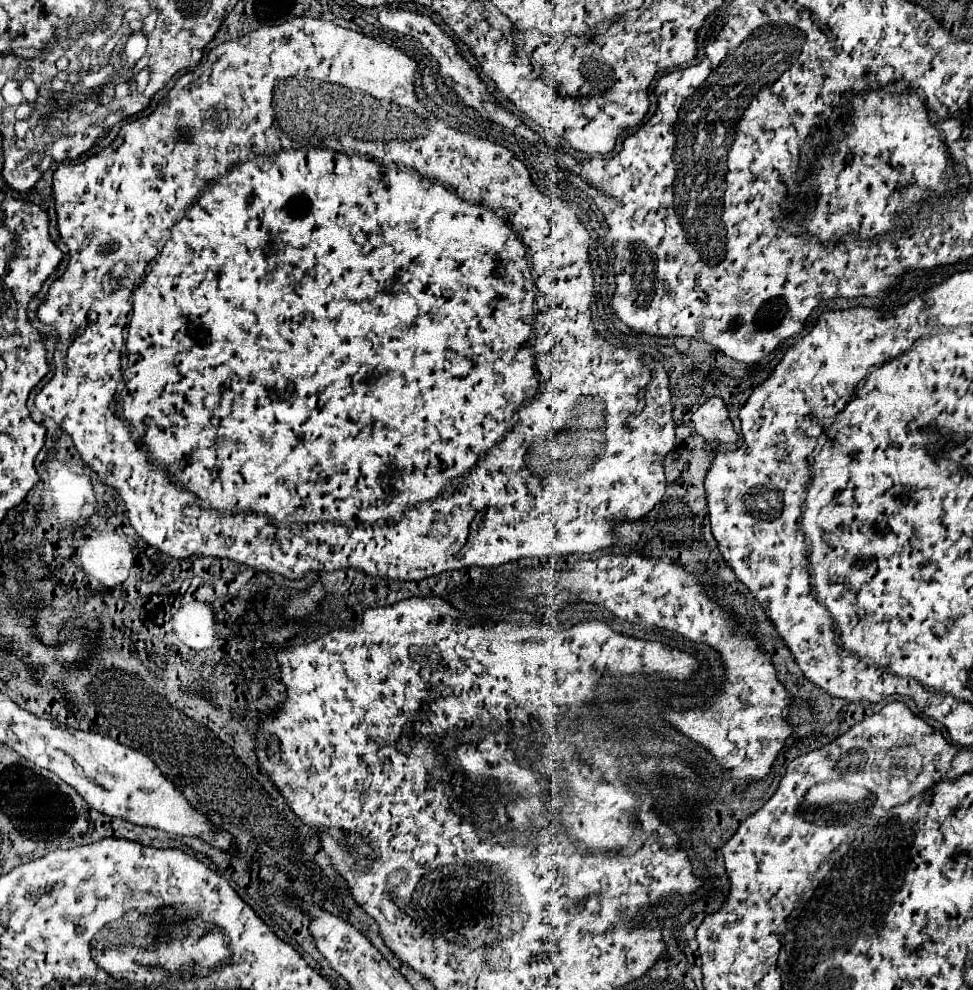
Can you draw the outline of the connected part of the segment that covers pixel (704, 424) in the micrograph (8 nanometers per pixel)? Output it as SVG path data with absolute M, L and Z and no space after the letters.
M720 397L708 399L694 415L692 415L694 431L702 435L706 441L720 441L720 443L736 443L738 433L728 419L728 409Z

